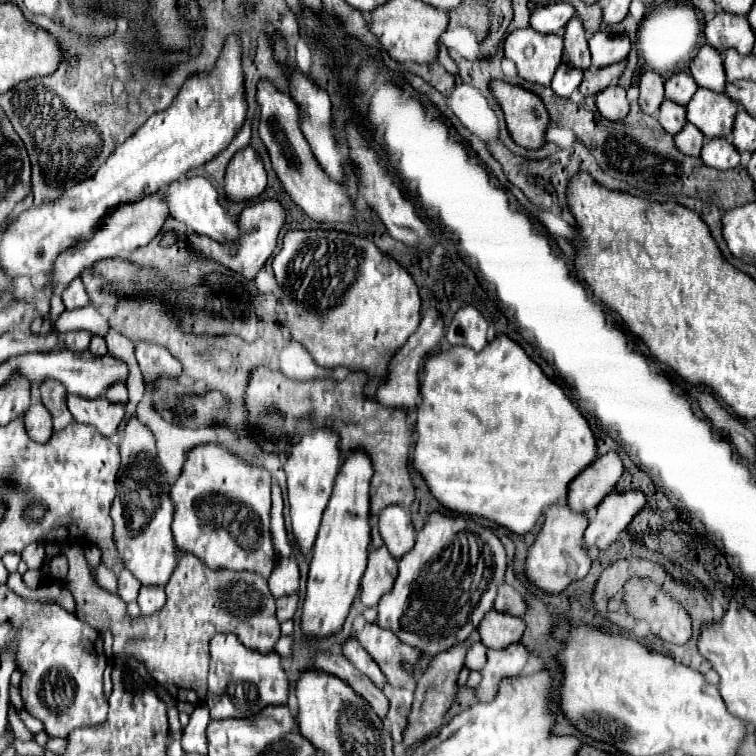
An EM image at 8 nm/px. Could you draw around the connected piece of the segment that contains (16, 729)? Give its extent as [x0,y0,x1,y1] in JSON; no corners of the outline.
[8,702,34,741]

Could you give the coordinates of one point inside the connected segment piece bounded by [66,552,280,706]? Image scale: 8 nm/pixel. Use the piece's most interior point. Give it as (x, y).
(173, 644)

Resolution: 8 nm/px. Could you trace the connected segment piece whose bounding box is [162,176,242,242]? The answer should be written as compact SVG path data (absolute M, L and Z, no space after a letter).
M194 176L188 178L184 182L172 182L164 192L164 202L170 208L170 216L184 222L188 226L190 232L200 234L200 236L210 236L216 242L232 242L236 240L238 232L242 232L238 228L238 220L232 218L220 204L220 196L216 192L216 188L202 176Z

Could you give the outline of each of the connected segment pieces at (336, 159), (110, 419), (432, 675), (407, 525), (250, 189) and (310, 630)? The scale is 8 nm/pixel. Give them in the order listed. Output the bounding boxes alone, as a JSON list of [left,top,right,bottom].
[[290,72,344,182],[68,394,124,438],[402,638,472,750],[378,504,414,558],[224,146,266,202],[302,450,374,638]]

